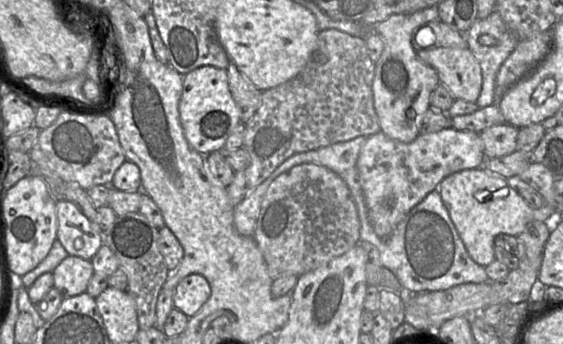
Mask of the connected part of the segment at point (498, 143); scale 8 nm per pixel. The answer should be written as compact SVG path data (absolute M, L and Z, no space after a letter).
M505 122L481 132L479 135L483 142L485 158L505 156L517 150L518 133L518 127Z

